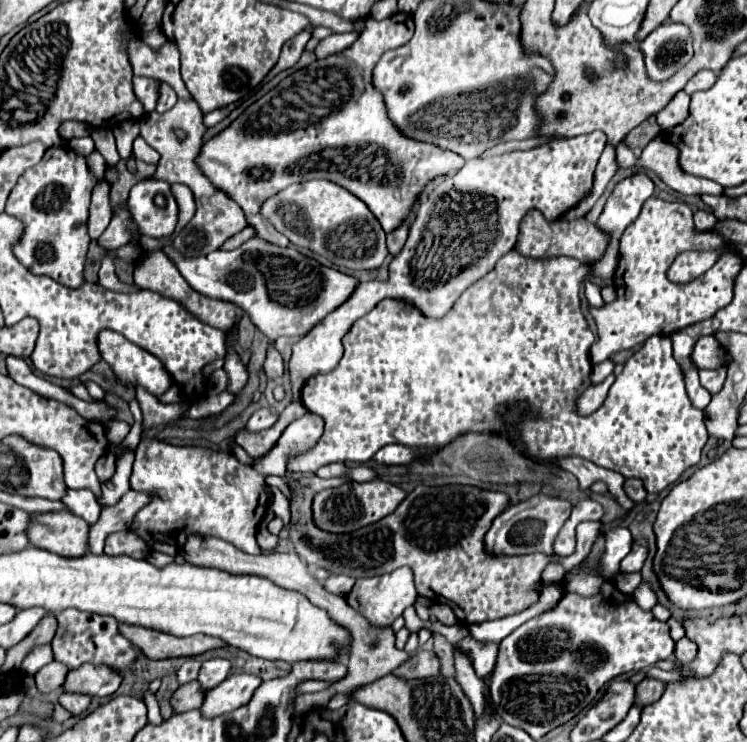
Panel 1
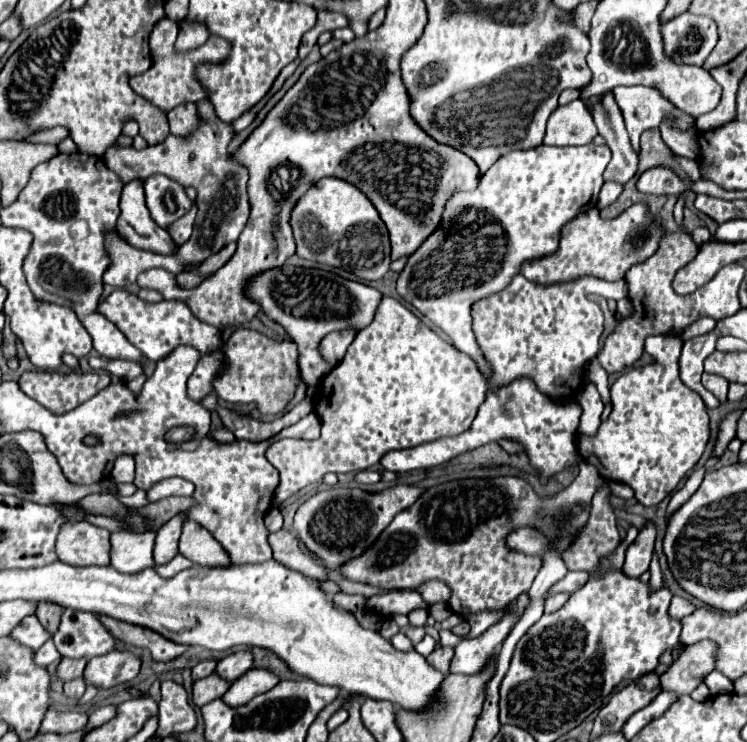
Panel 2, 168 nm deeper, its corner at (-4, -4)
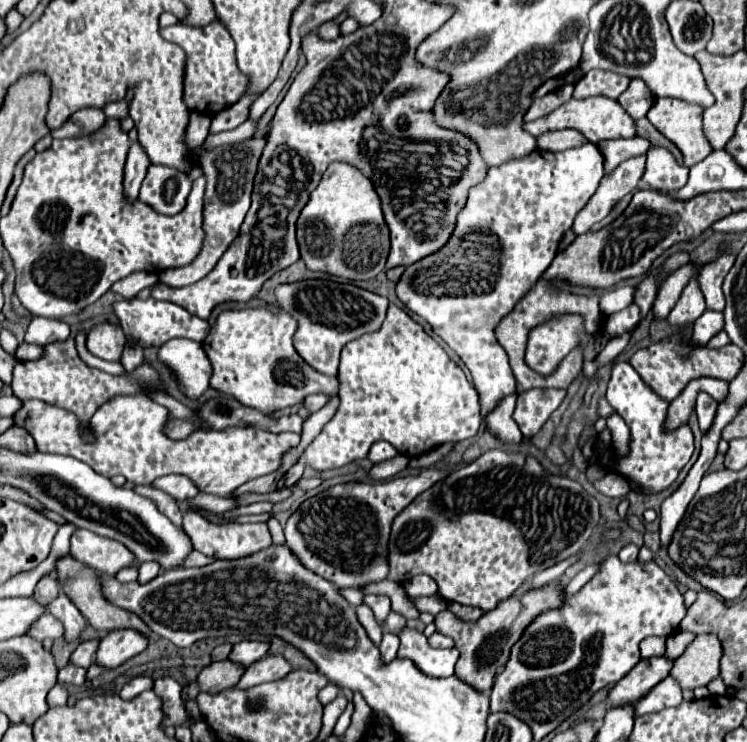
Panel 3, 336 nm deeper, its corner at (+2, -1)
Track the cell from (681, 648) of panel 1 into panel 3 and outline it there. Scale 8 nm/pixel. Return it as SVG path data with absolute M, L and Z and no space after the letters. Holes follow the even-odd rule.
M696 635L688 649L674 661L670 677L676 679L682 689L708 685L714 677L718 677L720 657L722 645L716 635Z

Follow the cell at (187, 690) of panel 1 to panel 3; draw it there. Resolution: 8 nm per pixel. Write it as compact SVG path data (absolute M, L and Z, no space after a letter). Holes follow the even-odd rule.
M218 661L210 663L198 673L198 687L206 693L220 693L224 689L230 689L238 683L242 677L244 667L232 663L232 661Z

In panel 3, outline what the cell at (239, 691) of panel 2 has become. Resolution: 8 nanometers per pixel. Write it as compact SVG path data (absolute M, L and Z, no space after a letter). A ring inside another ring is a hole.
M268 655L268 657L262 657L260 661L252 663L246 669L246 673L242 675L242 679L236 683L236 689L250 689L250 687L266 683L266 681L282 679L290 671L292 671L292 665L284 657L280 657L280 655Z

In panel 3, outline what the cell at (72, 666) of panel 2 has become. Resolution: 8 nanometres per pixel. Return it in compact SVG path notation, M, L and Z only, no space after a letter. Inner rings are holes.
M84 641L76 647L76 651L70 655L70 663L88 669L90 663L94 661L94 653L98 649L98 641Z

